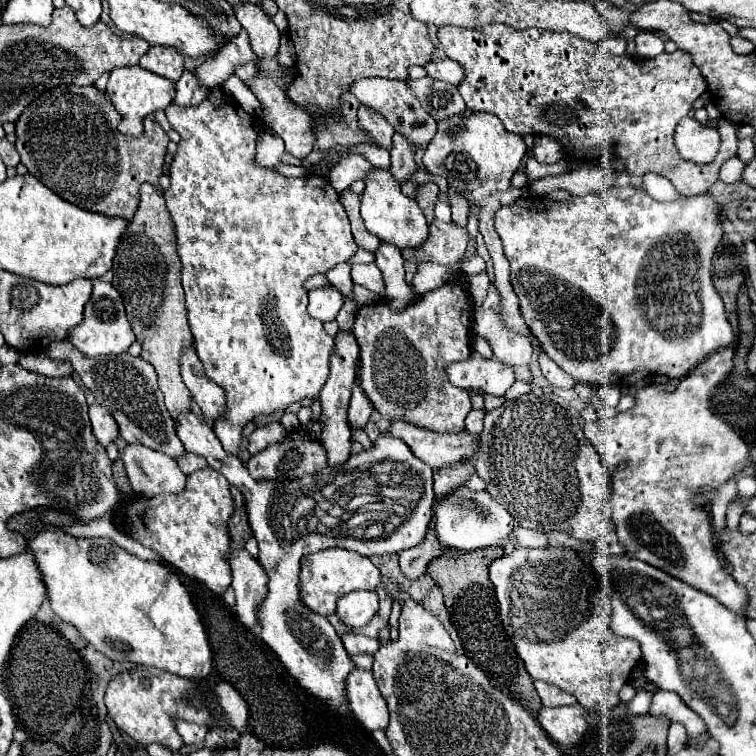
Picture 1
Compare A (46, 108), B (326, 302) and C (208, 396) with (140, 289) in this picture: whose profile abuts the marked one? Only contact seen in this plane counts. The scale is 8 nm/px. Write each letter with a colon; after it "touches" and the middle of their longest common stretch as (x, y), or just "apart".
A: touches (139, 196)
B: apart
C: touches (181, 373)

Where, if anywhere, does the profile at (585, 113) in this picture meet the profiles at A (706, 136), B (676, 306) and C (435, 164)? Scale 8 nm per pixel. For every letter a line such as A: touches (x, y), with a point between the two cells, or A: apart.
A: touches (690, 160)
B: touches (694, 194)
C: touches (498, 119)

